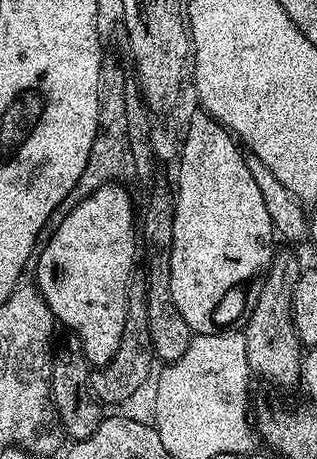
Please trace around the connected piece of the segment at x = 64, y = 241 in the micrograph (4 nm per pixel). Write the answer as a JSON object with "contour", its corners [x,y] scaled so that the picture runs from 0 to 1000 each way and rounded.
{"contour":[[[375,397],[325,399],[309,412],[297,412],[297,420],[284,420],[259,440],[237,449],[218,449],[215,464],[183,490],[180,503],[167,508],[142,534],[142,542],[129,551],[129,560],[117,571],[107,593],[110,623],[120,627],[129,647],[145,656],[145,664],[164,675],[164,686],[177,695],[180,706],[218,712],[233,728],[252,736],[252,756],[262,780],[274,784],[293,802],[312,804],[331,800],[360,778],[360,769],[372,769],[372,749],[385,743],[385,708],[397,708],[397,673],[404,671],[404,621],[423,597],[416,580],[435,573],[435,486],[420,473],[416,479],[416,434],[404,427],[404,416],[391,407],[375,407]]]}

